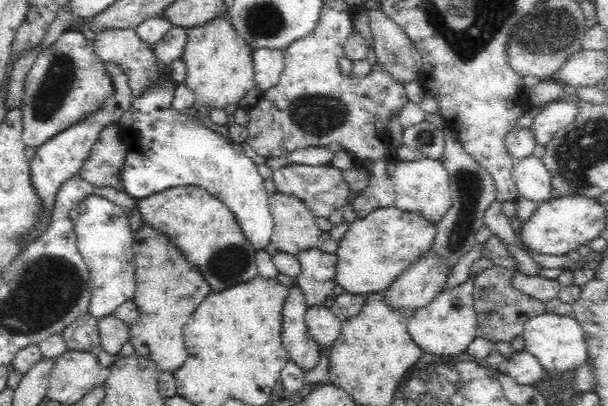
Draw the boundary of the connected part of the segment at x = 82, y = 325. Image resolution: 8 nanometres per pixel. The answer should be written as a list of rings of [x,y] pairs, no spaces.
[[[88,312],[67,326],[61,335],[67,350],[88,352],[100,345],[97,320]]]

